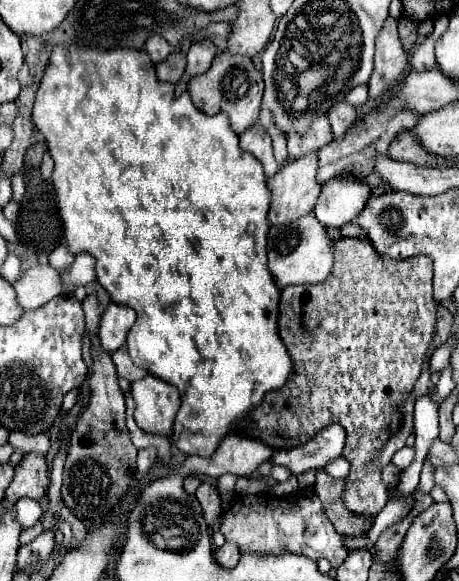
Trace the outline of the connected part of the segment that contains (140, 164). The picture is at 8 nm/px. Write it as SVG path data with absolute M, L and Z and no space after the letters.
M71 44L65 50L63 46L55 46L45 66L41 86L35 94L33 124L45 136L49 154L55 162L53 186L57 192L55 200L63 220L67 248L73 254L89 252L95 258L97 280L109 292L111 300L135 308L137 324L133 324L127 336L127 348L135 364L147 368L153 376L167 380L179 388L181 406L173 426L175 446L185 454L211 456L219 440L223 440L223 436L231 430L231 424L243 418L243 412L247 412L247 408L259 404L259 400L263 400L263 392L283 386L291 370L291 358L287 356L287 350L283 348L283 342L277 334L277 308L281 290L275 288L275 280L271 280L267 272L265 246L269 232L267 212L271 204L271 192L265 186L263 164L253 154L243 152L239 148L239 136L233 132L225 112L219 112L215 116L203 114L193 106L191 96L187 92L175 98L175 84L161 82L157 78L155 64L147 56L147 52L133 48L101 50Z

